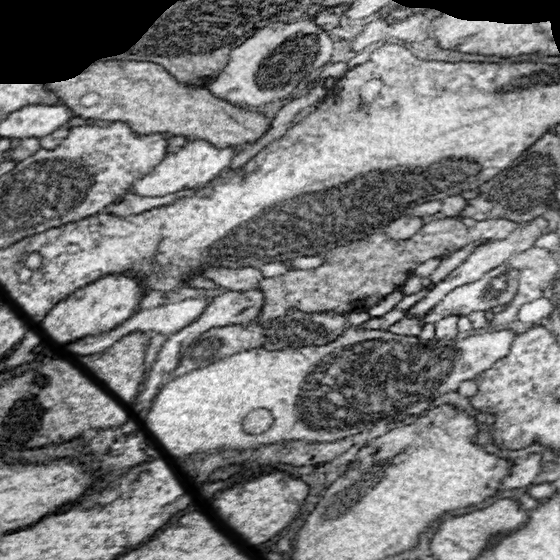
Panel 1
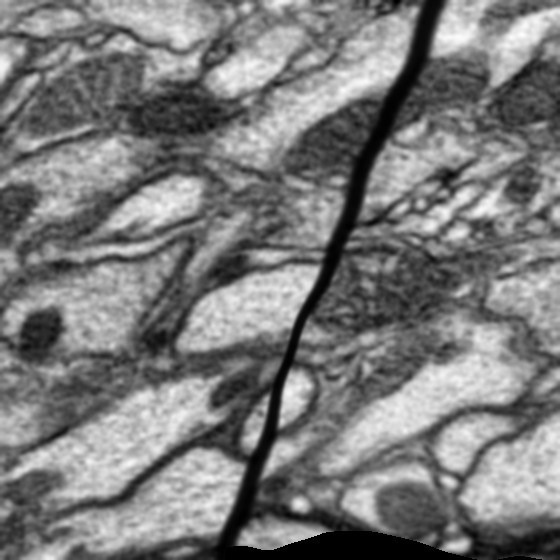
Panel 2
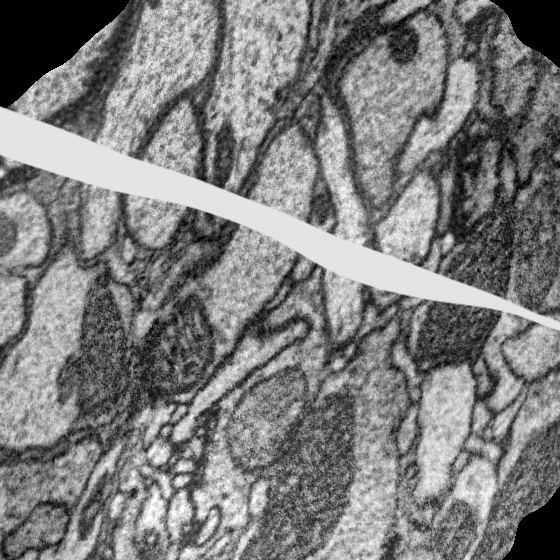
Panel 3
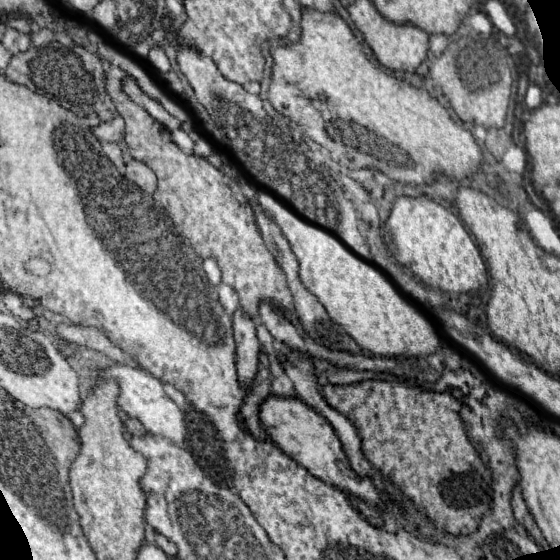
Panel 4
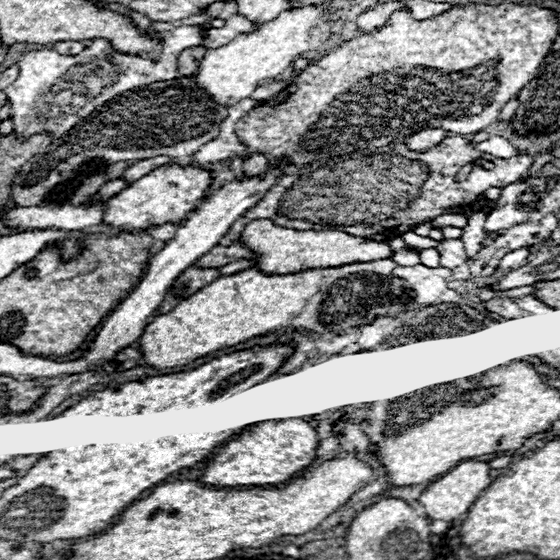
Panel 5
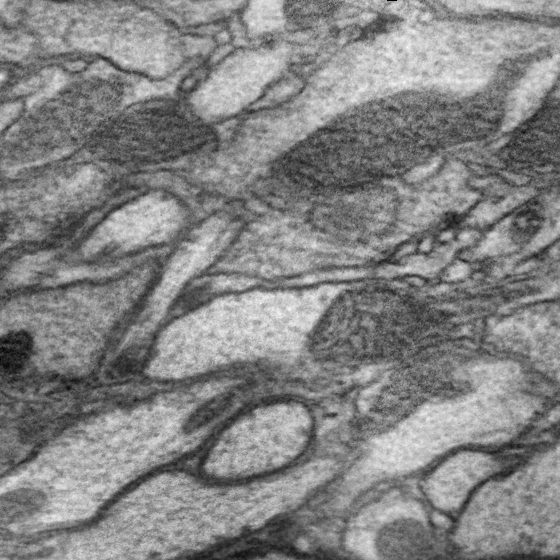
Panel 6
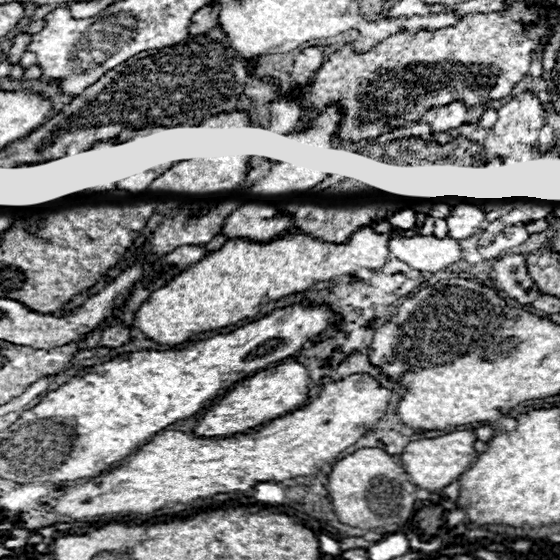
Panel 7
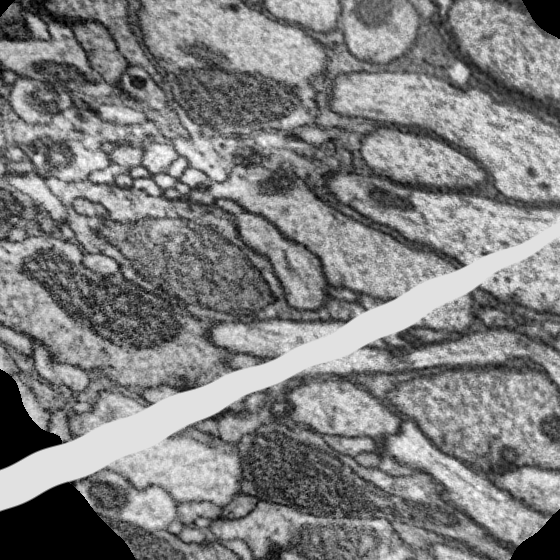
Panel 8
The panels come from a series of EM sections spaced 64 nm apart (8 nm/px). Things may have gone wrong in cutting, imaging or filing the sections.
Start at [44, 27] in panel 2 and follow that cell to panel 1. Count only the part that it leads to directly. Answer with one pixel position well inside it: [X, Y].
[35, 121]

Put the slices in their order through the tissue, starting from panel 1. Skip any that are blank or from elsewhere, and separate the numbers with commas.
1, 4, 2, 6, 3, 5, 8, 7

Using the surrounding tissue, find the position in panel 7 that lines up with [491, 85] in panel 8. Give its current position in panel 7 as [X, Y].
[240, 502]

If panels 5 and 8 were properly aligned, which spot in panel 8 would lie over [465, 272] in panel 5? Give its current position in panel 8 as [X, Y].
[163, 132]

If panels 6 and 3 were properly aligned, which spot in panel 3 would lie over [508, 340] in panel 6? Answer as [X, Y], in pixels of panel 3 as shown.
[69, 448]

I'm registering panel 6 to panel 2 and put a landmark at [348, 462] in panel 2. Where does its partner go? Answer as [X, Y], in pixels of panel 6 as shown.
[350, 503]

